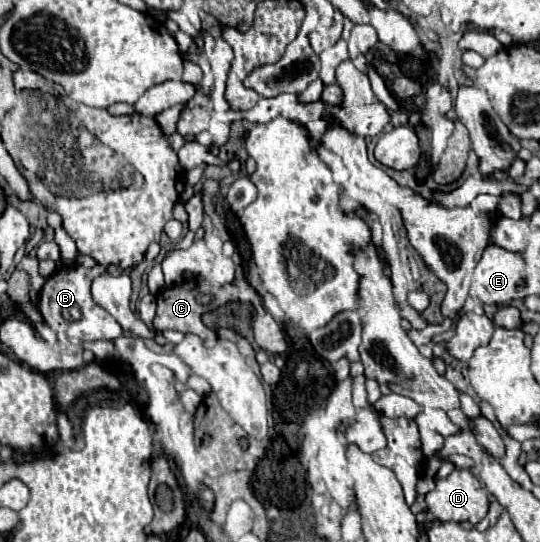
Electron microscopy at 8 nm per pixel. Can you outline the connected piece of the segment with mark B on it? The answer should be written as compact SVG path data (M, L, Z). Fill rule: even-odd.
M78 264L78 266L62 266L62 270L58 270L50 278L46 278L46 284L40 290L38 308L40 308L46 324L56 332L58 340L76 338L76 340L94 342L94 340L114 340L114 338L122 336L120 324L102 306L98 306L90 294L92 278L96 278L98 274L104 274L104 272L106 272L104 266L84 268Z

